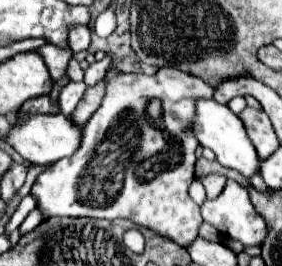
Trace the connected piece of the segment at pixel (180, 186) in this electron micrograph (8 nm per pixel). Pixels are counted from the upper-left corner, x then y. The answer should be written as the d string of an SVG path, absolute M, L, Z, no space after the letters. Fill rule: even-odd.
M161 67L155 75L141 75L141 73L115 73L115 71L109 71L107 73L107 93L103 97L103 103L101 107L93 113L93 117L87 121L87 125L83 127L83 145L79 147L79 151L71 157L71 159L63 159L63 161L55 161L53 165L47 165L47 169L35 179L33 187L31 187L31 195L35 197L37 201L37 209L41 209L43 217L49 219L49 217L93 217L93 219L129 219L133 221L135 225L141 225L141 227L147 227L151 229L155 235L159 237L165 237L177 245L183 245L183 247L189 247L197 235L199 235L199 227L203 223L201 219L201 213L199 213L199 205L189 197L189 185L191 181L195 179L195 149L197 149L197 137L191 133L191 127L193 127L193 121L195 121L195 101L197 99L213 99L213 93L215 89L211 85L207 85L203 79L195 77L195 75L189 75L189 73L183 73L175 67ZM153 97L159 97L161 103L163 103L163 121L165 121L165 127L159 129L151 123L151 119L147 117L147 103L149 99Z

